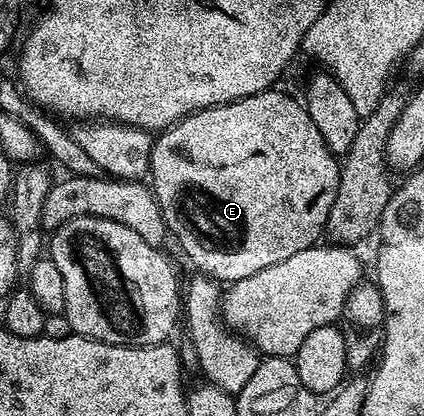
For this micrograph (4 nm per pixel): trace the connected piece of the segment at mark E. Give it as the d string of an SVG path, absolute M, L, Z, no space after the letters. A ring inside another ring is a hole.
M280 90L258 92L249 98L234 100L228 104L214 104L212 108L202 108L199 112L190 112L183 119L162 129L154 137L155 145L151 151L151 170L149 187L155 193L161 206L161 214L167 223L168 233L179 243L179 248L196 264L198 271L211 277L216 282L234 282L241 278L249 278L249 274L257 274L257 270L265 270L265 266L277 266L277 262L285 262L300 250L312 247L318 236L324 235L329 218L329 210L333 210L333 198L337 198L337 182L339 181L340 161L331 153L321 138L321 130L313 126L313 118L309 118L306 107L299 104L291 96Z

